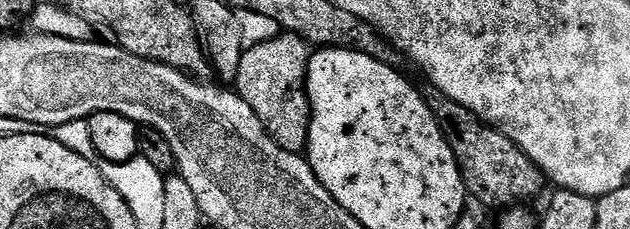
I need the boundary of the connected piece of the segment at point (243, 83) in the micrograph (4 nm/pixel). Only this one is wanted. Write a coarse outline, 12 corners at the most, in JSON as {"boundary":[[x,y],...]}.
{"boundary":[[304,39],[246,46],[235,90],[283,149],[309,139]]}

